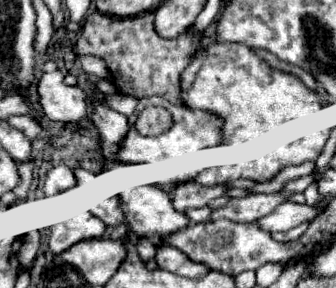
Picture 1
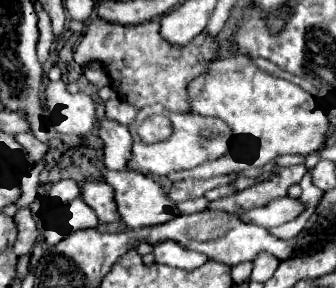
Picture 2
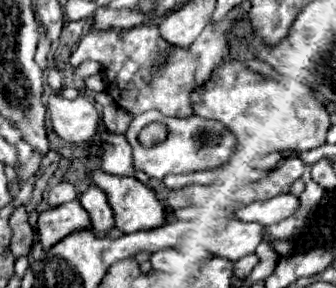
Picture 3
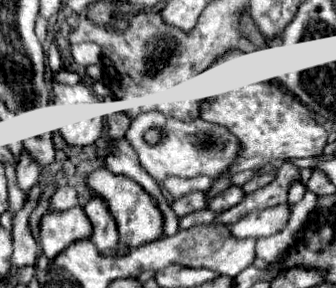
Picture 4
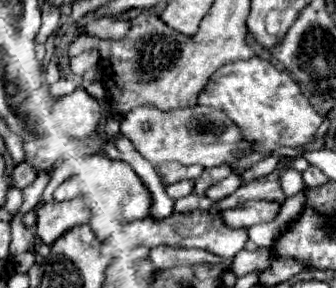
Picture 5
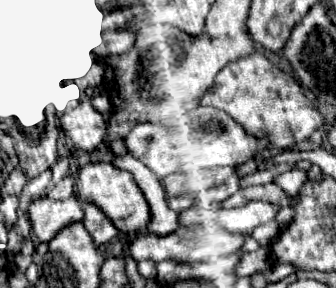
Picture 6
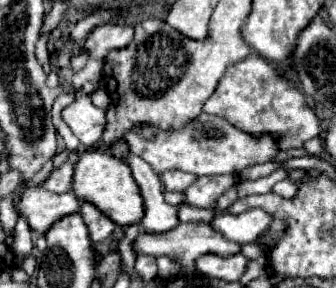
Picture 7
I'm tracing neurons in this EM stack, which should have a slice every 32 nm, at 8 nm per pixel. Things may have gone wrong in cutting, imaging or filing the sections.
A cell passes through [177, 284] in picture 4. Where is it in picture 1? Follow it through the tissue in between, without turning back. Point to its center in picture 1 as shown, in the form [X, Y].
[169, 259]

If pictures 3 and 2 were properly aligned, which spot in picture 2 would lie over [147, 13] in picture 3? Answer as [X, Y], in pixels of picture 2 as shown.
[149, 8]

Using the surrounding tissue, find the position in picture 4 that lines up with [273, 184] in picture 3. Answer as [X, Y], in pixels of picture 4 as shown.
[271, 191]

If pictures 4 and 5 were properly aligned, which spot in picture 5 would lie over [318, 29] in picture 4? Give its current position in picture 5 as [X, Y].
[316, 31]

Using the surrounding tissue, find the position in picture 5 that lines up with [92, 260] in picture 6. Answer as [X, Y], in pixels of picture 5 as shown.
[95, 259]

